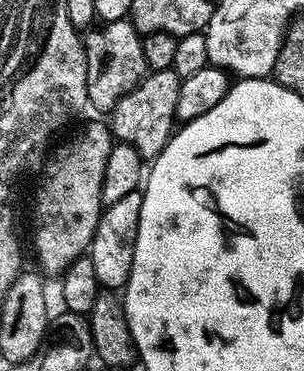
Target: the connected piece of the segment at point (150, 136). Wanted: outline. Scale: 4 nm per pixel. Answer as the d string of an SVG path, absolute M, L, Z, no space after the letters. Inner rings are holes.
M174 68L150 72L129 94L122 98L111 113L112 134L120 141L132 144L145 159L159 155L170 139L175 127L177 96L182 79ZM135 115L159 115L159 119L135 119ZM167 115L167 119L163 119Z

